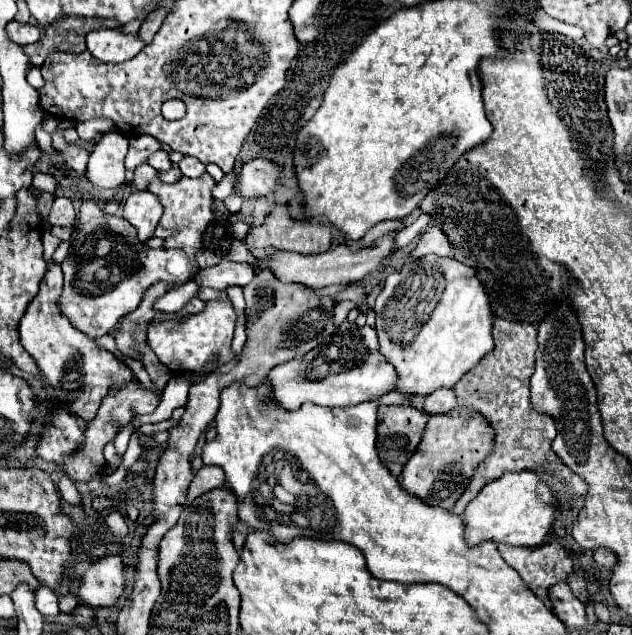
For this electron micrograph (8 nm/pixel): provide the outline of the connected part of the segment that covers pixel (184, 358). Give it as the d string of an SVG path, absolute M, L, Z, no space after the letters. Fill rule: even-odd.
M208 300L204 304L204 310L198 314L148 326L148 346L154 350L158 360L174 374L200 372L208 362L212 362L212 356L216 356L216 368L236 360L230 350L236 326L236 314L230 300Z

